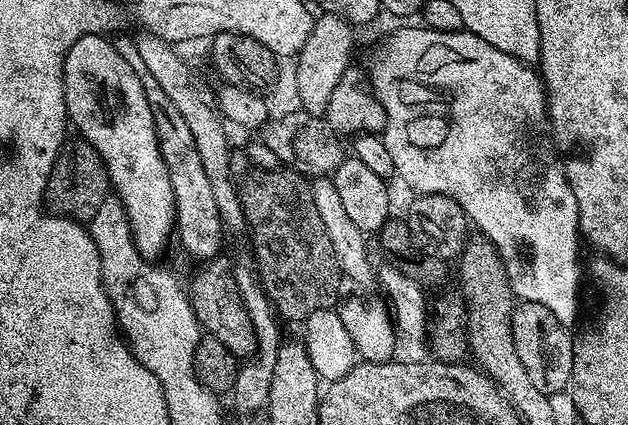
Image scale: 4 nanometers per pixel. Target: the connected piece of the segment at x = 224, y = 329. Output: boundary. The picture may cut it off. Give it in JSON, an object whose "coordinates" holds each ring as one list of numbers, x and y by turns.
{"coordinates":[[217,257,205,262,201,266,204,268,193,277,192,291,190,287,192,308,201,328,207,334,222,341,222,345,226,345,226,349,230,349,230,353,236,356,237,360,247,361,256,353,254,325,246,313,246,305,242,305,242,297,238,293,238,285,234,281,233,260,224,258]]}

